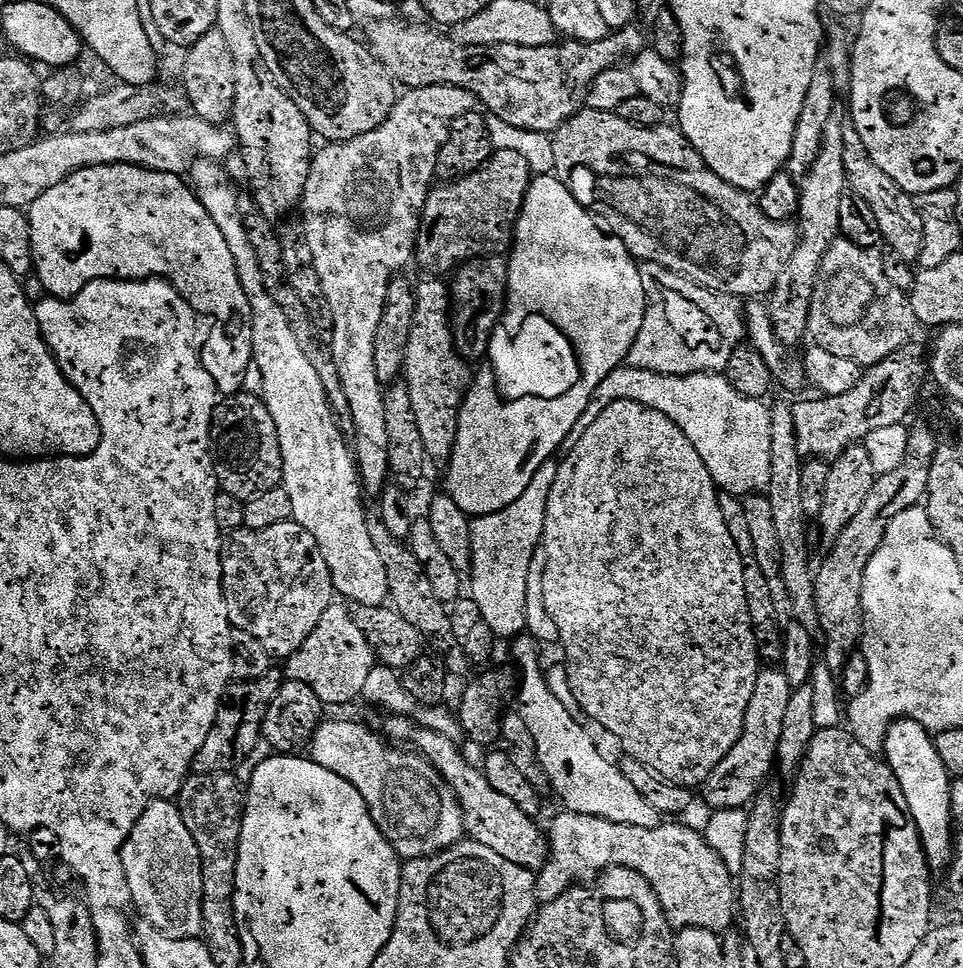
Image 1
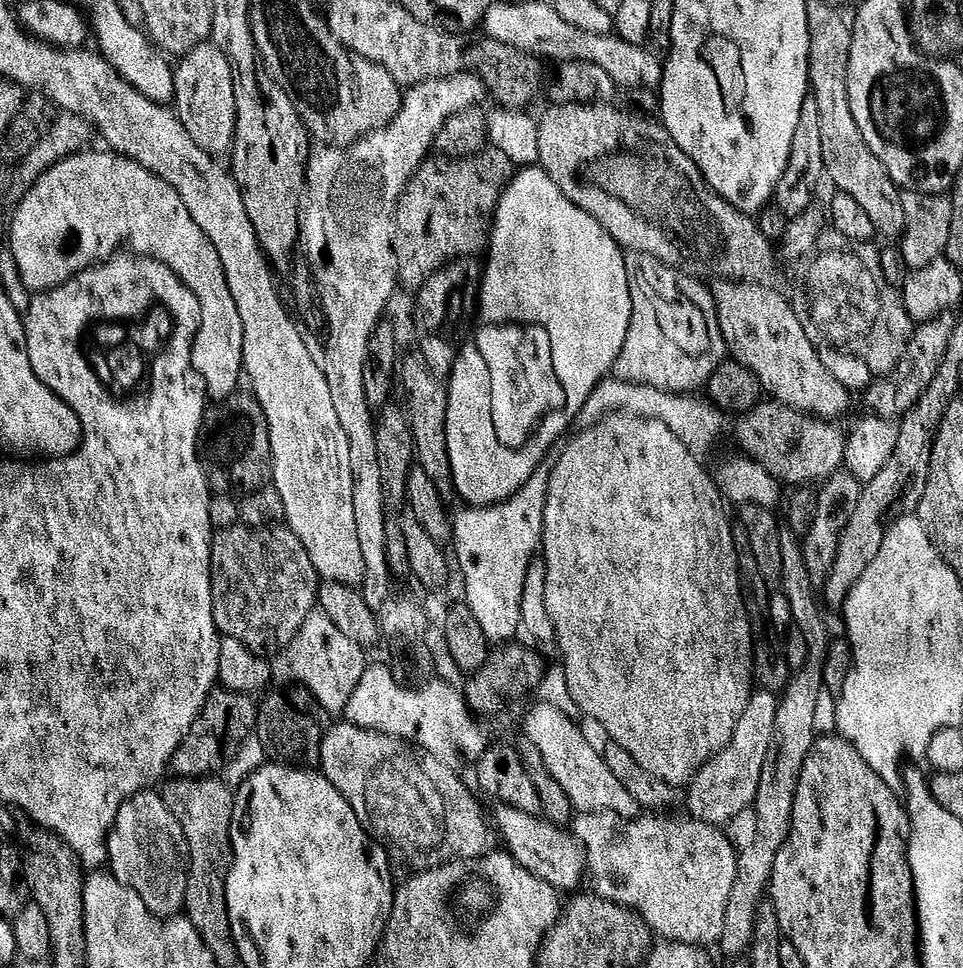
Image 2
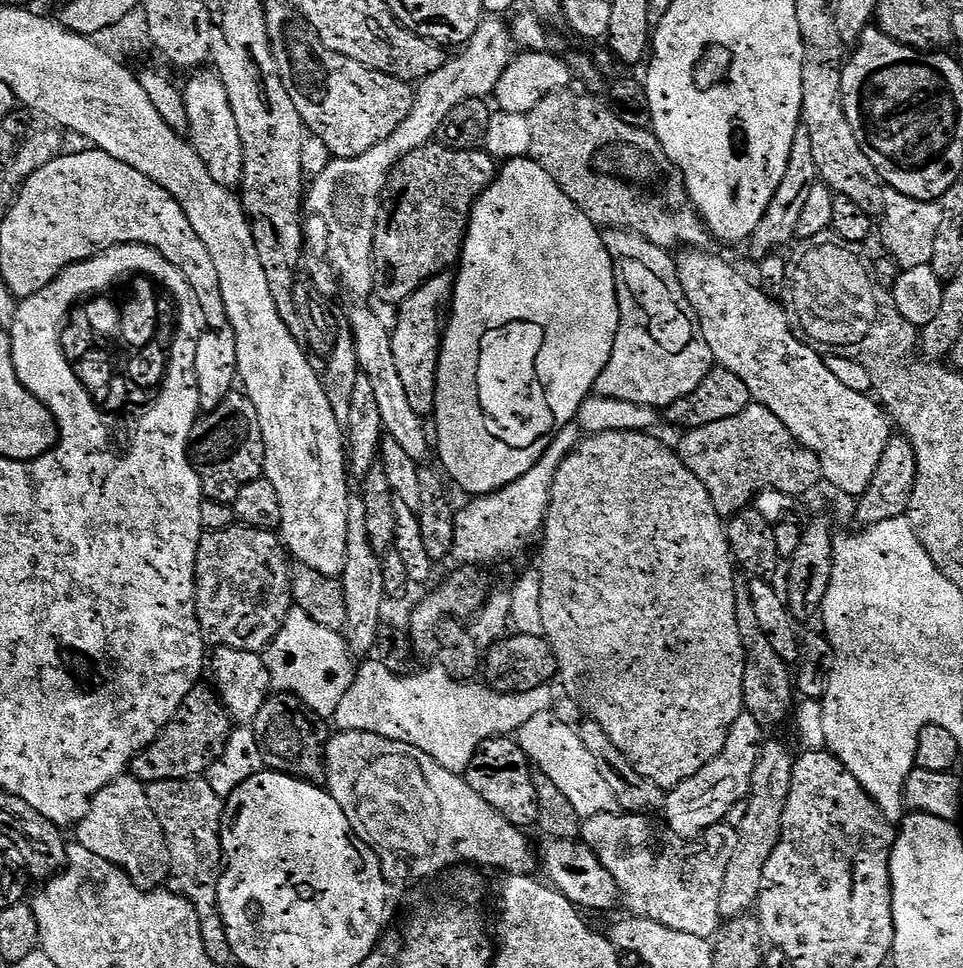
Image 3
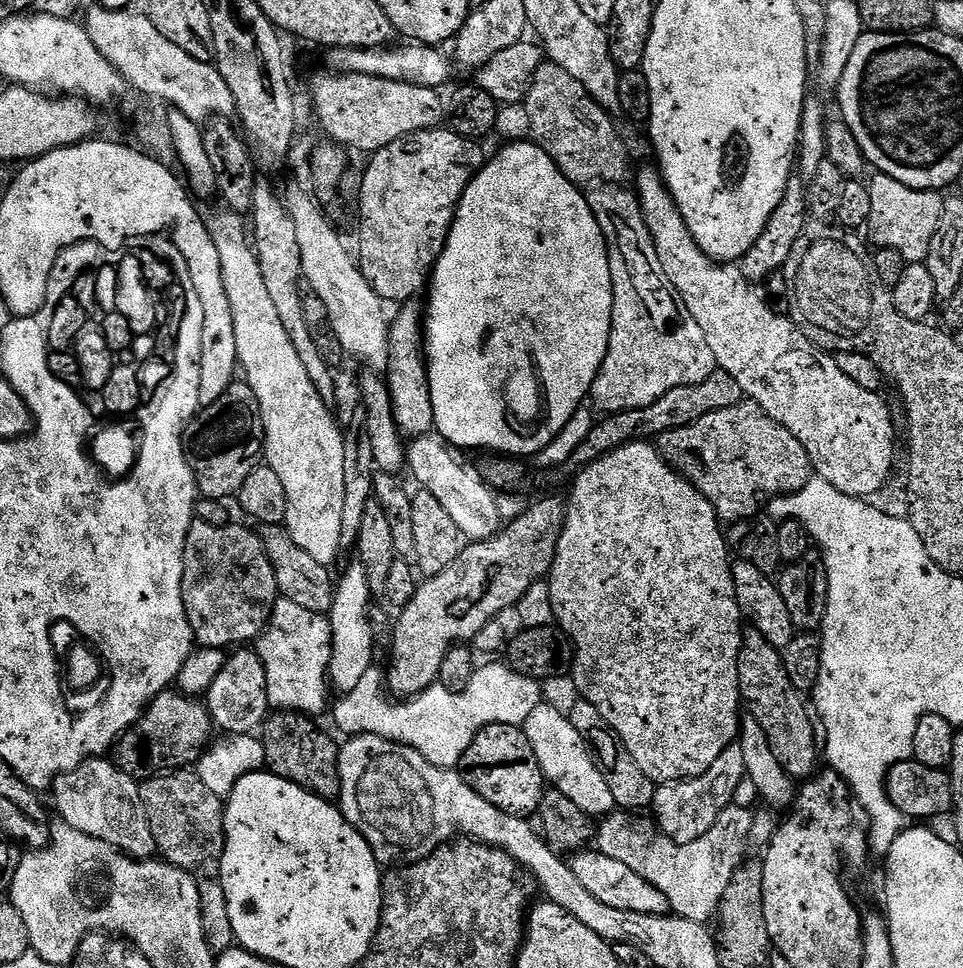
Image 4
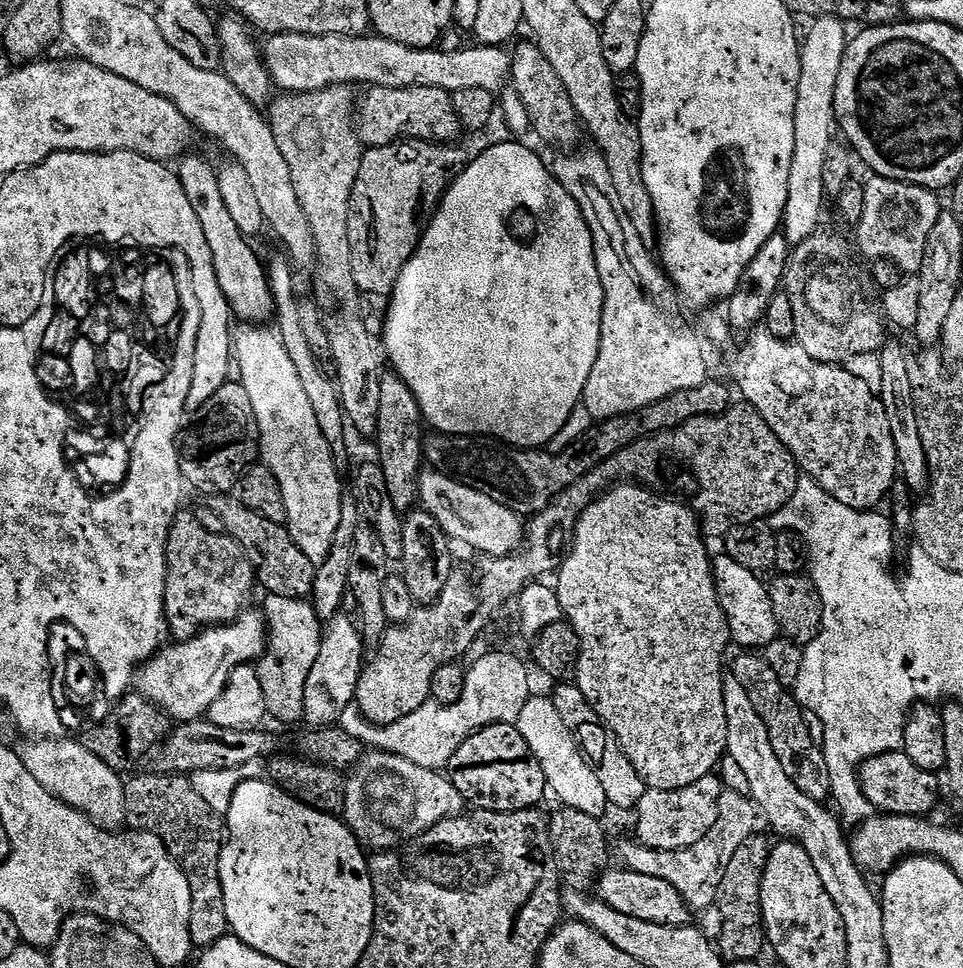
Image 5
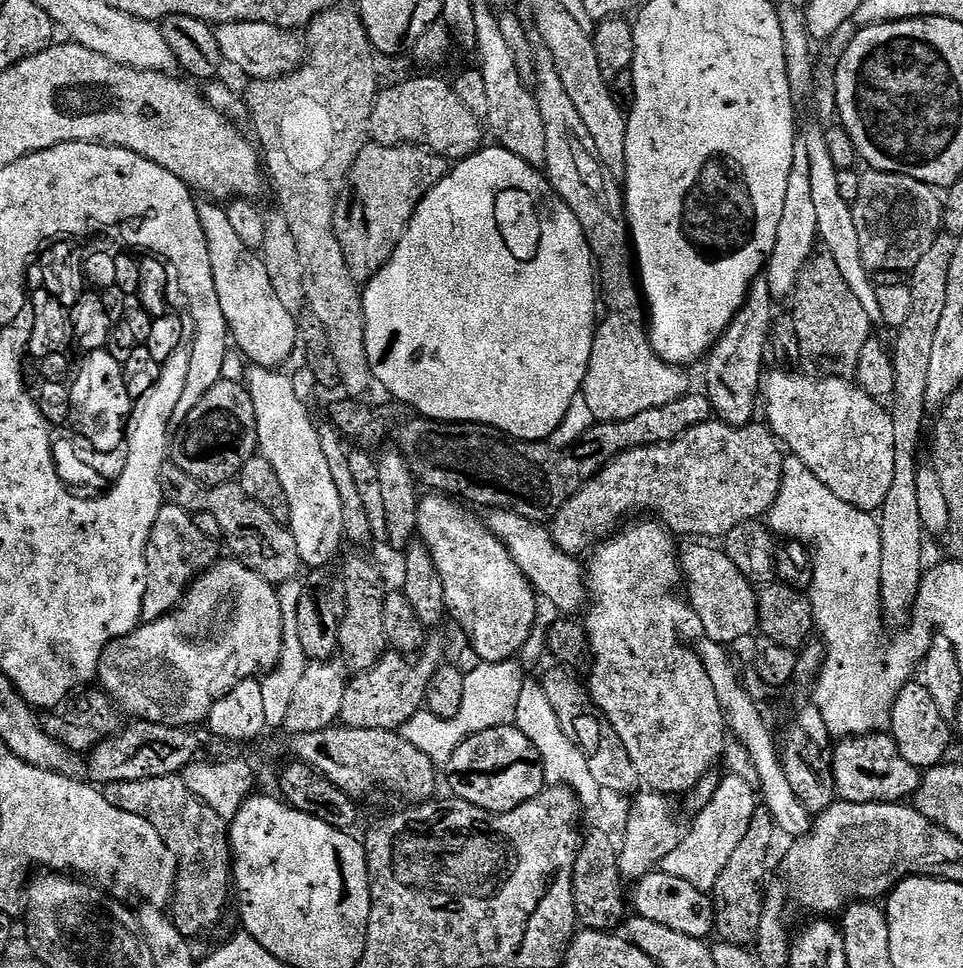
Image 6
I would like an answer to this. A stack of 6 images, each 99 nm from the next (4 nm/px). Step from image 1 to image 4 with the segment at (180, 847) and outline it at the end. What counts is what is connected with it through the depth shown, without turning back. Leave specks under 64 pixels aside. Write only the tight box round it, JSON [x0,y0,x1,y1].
[54,758,157,860]

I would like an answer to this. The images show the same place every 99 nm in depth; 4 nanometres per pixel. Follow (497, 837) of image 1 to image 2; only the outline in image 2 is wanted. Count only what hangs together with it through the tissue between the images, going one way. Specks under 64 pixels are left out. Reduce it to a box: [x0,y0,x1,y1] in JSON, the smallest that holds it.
[494,807,586,890]

